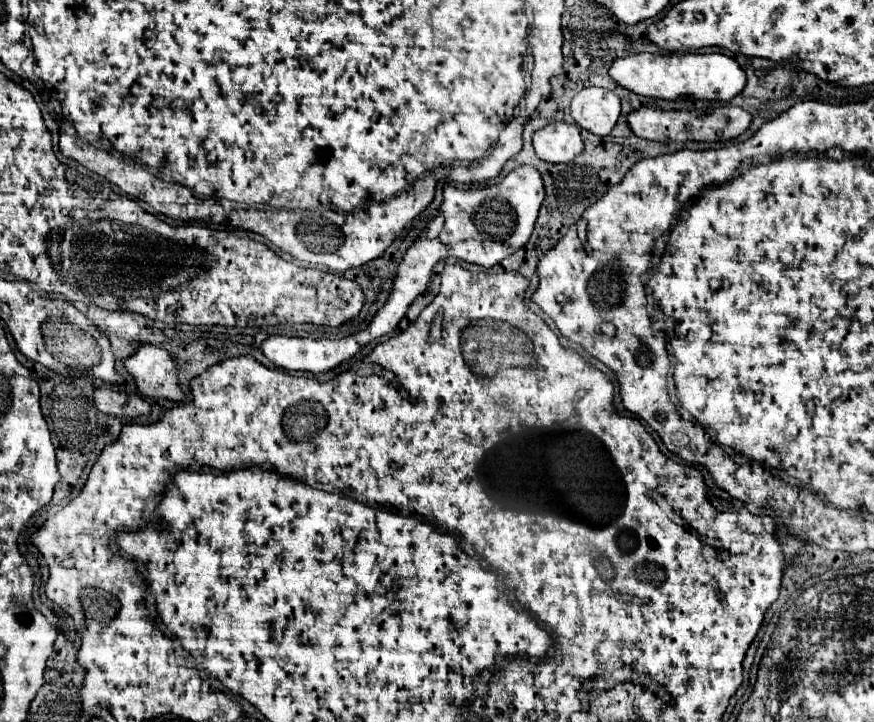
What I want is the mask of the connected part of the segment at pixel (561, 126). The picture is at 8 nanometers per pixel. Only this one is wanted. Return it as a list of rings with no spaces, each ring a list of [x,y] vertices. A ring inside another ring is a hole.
[[[551,122],[533,134],[533,146],[541,160],[561,164],[583,152],[581,130],[575,124]]]

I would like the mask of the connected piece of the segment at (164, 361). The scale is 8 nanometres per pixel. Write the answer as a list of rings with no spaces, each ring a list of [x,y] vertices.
[[[141,344],[131,356],[123,360],[123,366],[133,376],[137,390],[143,396],[167,398],[173,402],[185,400],[185,394],[177,382],[175,362],[167,350],[151,344]]]

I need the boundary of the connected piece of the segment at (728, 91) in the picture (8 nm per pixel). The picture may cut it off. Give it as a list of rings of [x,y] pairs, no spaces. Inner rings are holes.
[[[631,54],[625,58],[617,58],[609,68],[609,76],[621,86],[645,98],[661,98],[661,100],[675,100],[679,96],[693,96],[701,100],[731,100],[745,88],[745,72],[741,66],[725,56],[725,54]]]

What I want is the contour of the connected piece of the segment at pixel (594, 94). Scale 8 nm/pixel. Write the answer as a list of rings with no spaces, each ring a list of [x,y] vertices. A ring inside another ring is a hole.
[[[583,88],[571,100],[573,120],[591,134],[607,136],[621,114],[619,96],[605,88]]]

